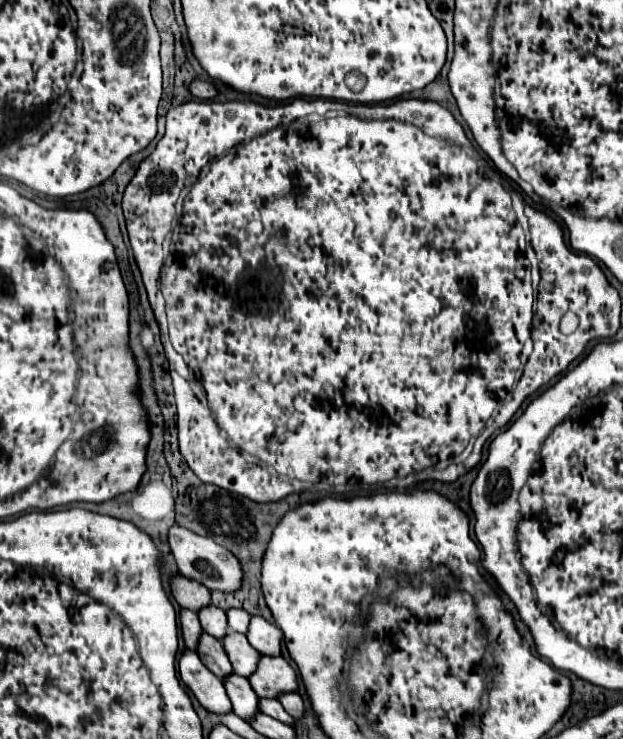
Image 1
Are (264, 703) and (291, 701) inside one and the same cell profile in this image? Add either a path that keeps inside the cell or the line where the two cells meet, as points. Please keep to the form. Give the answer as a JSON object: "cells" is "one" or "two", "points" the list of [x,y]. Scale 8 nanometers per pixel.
{"cells":"two","points":[[277,699],[281,703],[281,706],[283,706],[283,708],[287,711],[287,714],[290,714],[293,718],[296,719]]}

